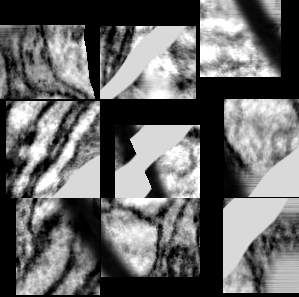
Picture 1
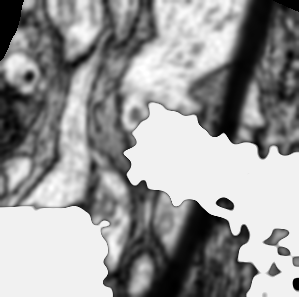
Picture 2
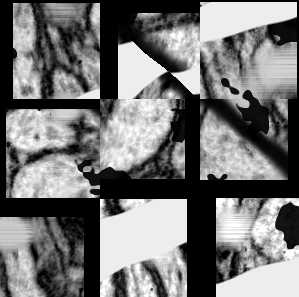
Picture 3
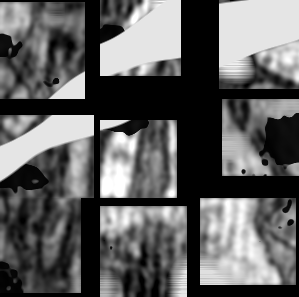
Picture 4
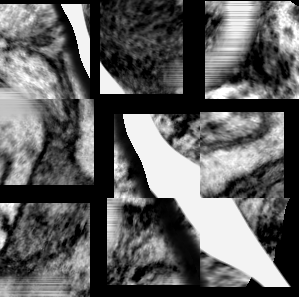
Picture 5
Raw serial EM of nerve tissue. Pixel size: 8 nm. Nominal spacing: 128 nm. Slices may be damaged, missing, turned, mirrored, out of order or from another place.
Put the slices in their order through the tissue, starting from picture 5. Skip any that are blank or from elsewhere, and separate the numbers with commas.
5, 4, 1, 3, 2

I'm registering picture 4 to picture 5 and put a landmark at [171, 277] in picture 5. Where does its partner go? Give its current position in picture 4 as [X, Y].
[52, 7]

